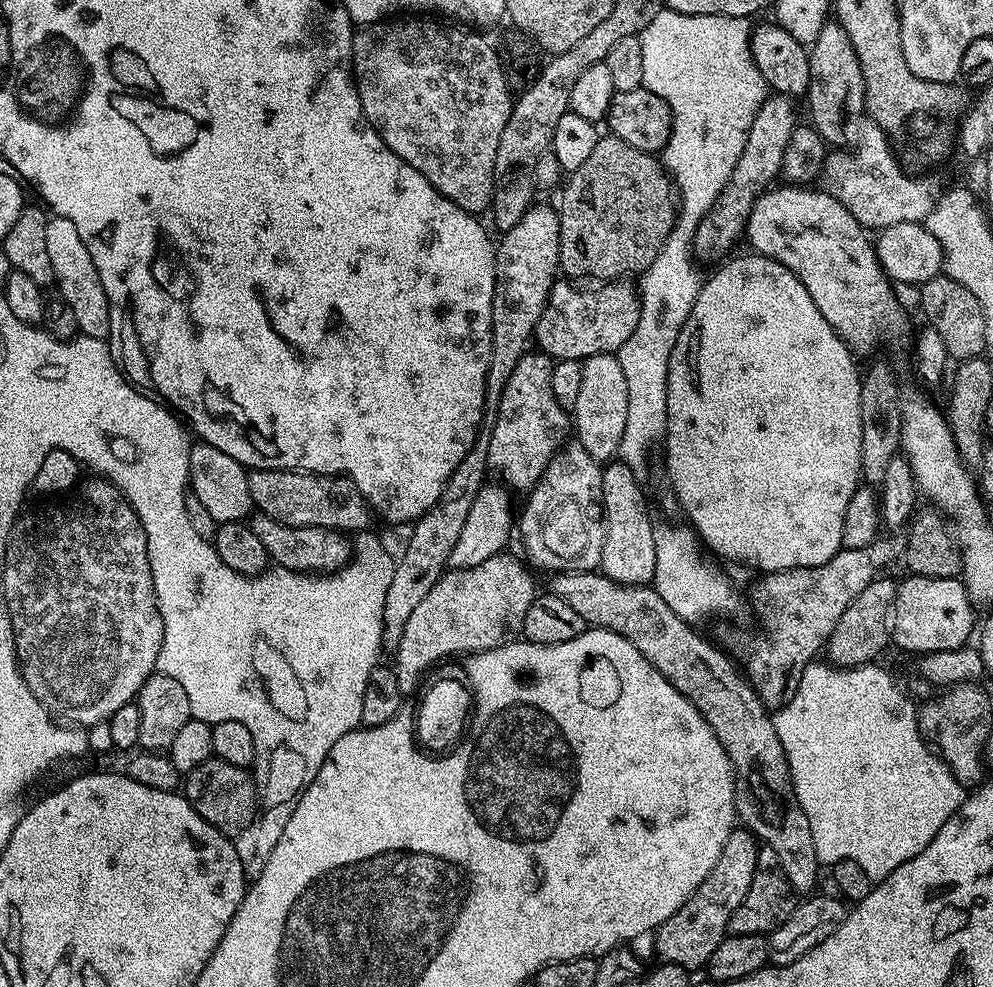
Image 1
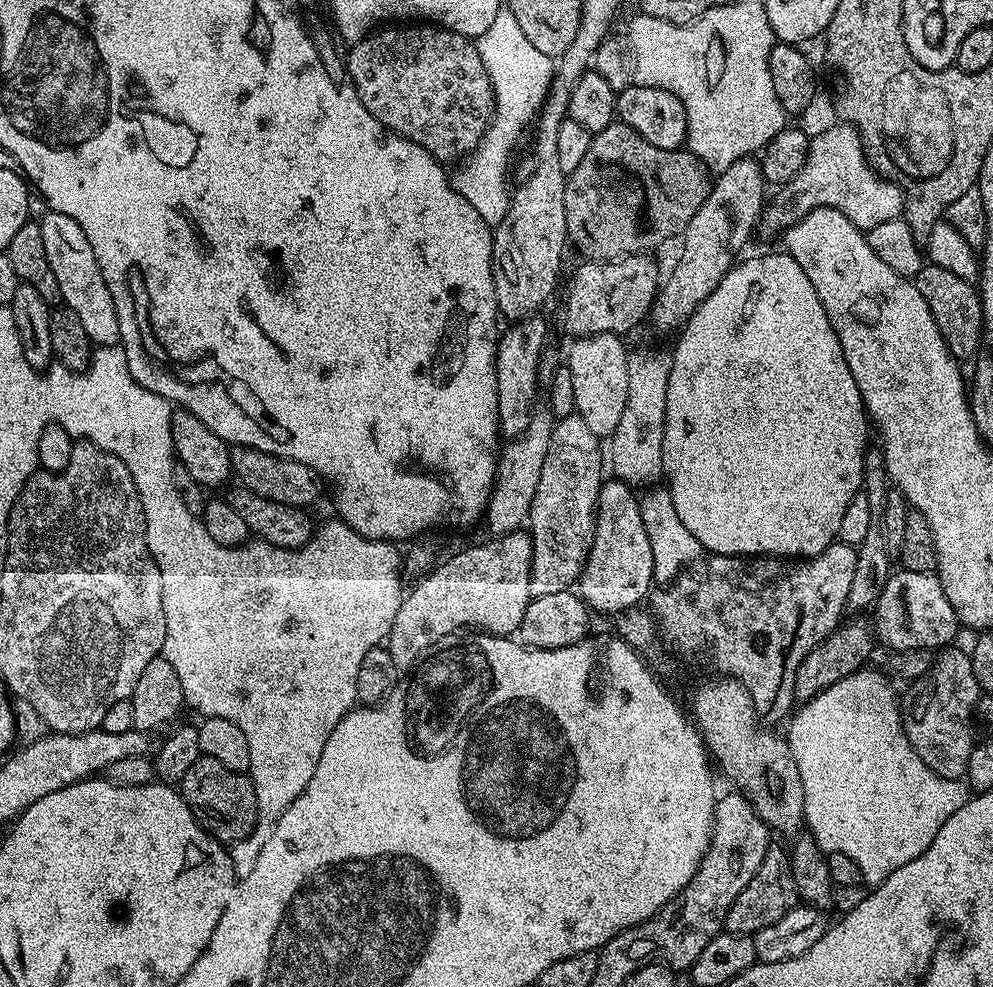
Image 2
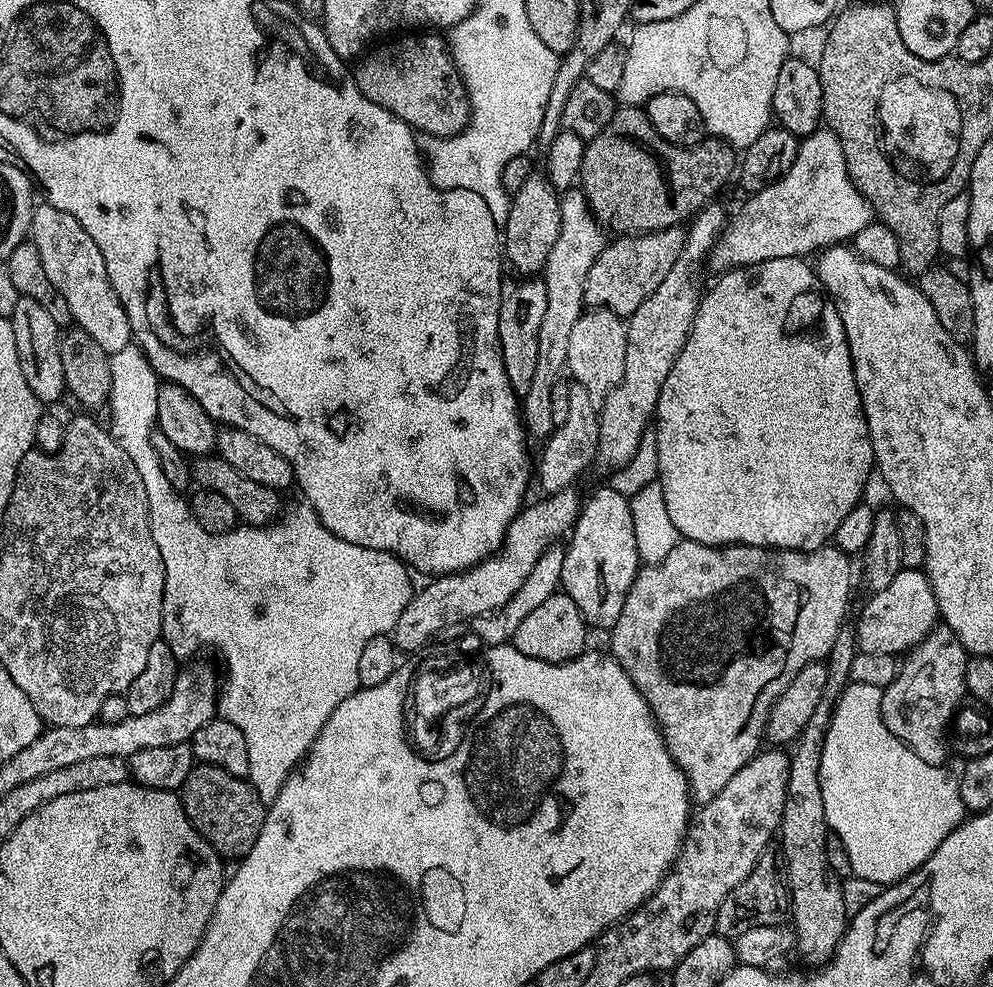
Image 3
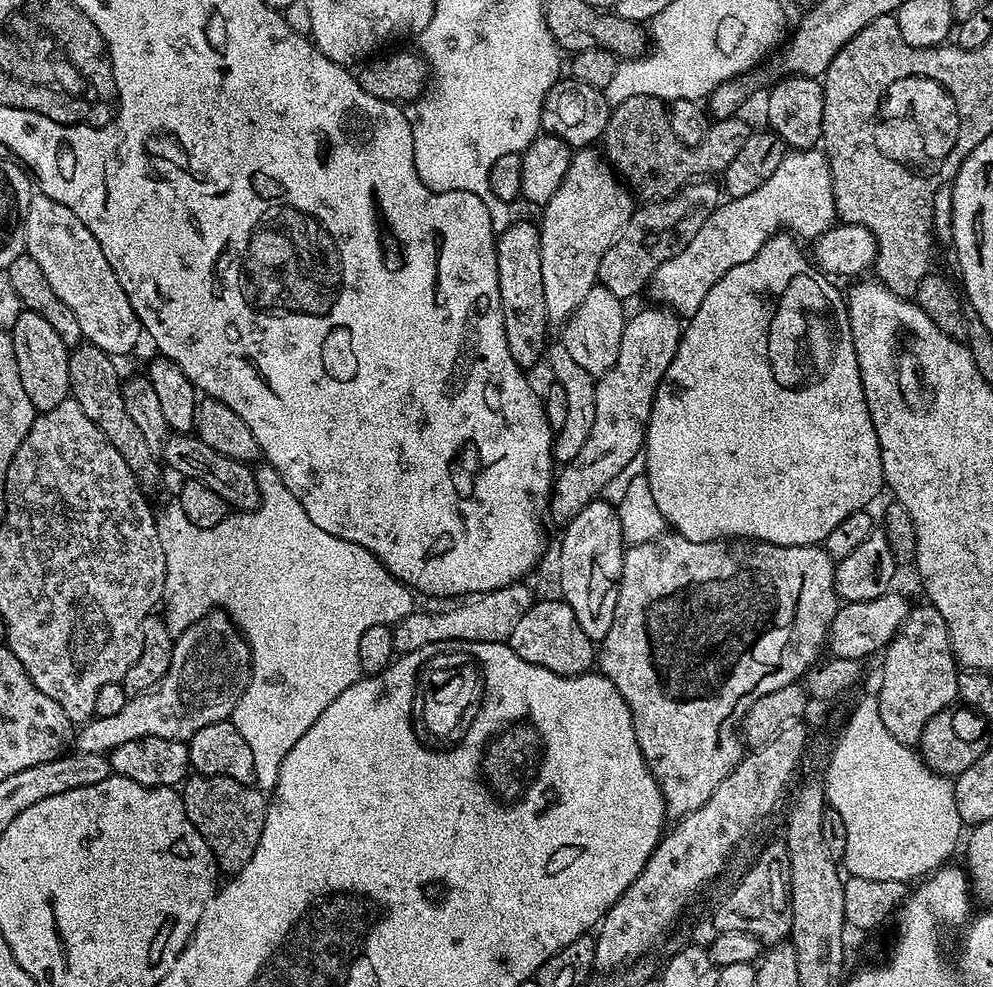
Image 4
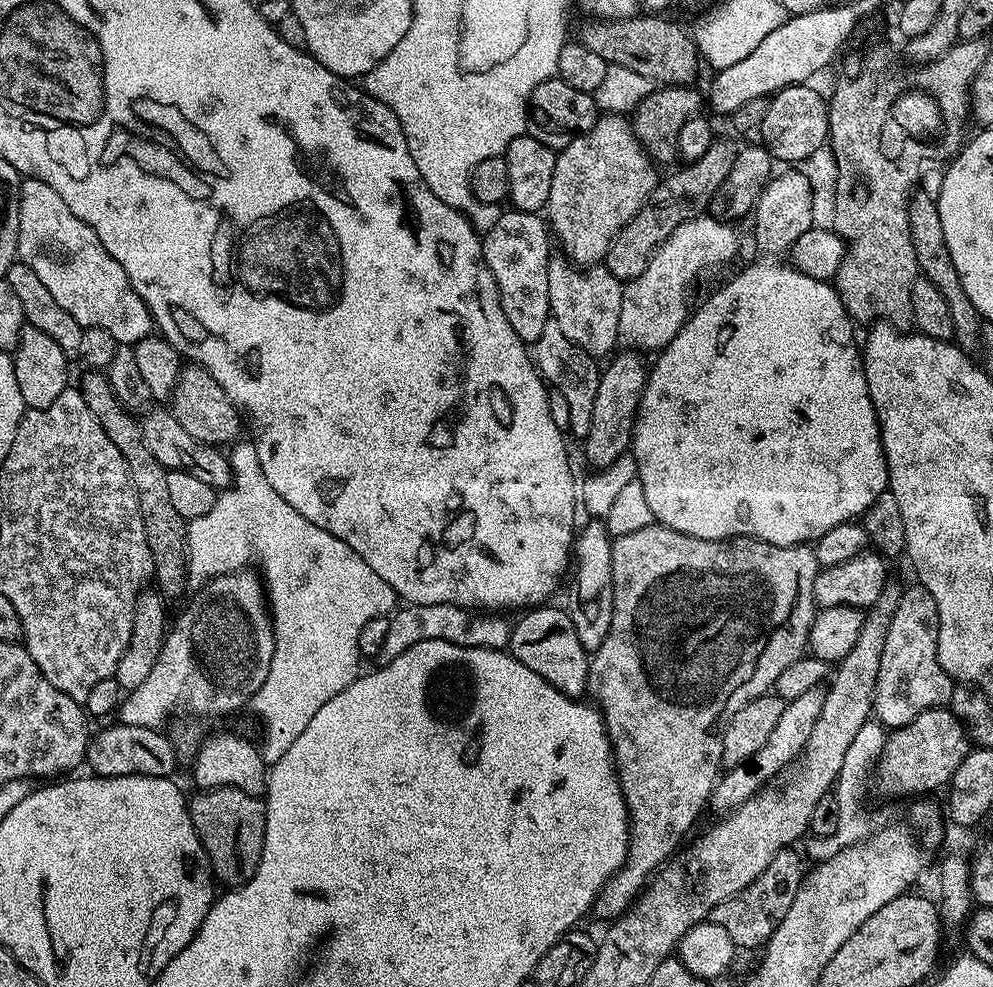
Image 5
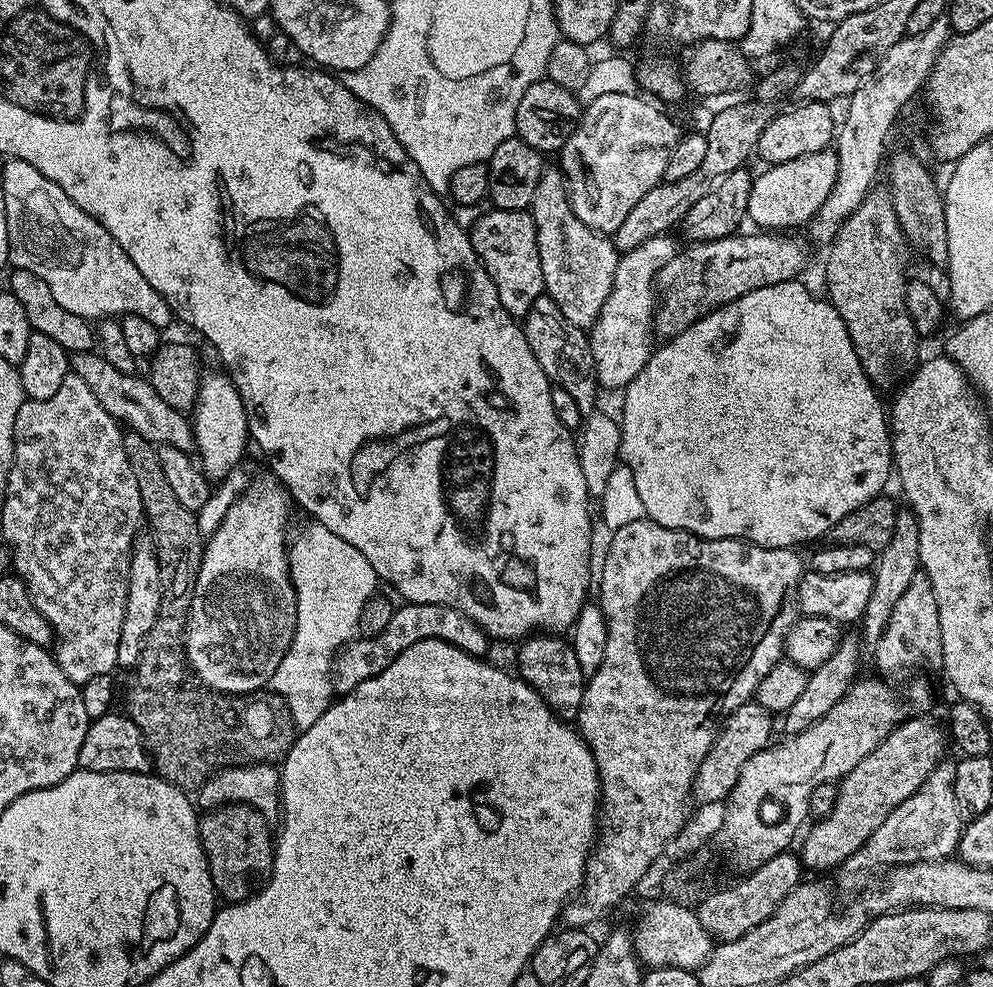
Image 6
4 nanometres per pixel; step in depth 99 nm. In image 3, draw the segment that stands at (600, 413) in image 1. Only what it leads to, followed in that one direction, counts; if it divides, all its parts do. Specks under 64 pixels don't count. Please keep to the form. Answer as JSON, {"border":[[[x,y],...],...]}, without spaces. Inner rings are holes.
{"border":[[[605,308],[586,310],[574,322],[574,330],[570,334],[570,354],[567,371],[575,383],[580,384],[593,398],[603,398],[608,391],[622,378],[622,370],[626,370],[626,334],[625,321]]]}

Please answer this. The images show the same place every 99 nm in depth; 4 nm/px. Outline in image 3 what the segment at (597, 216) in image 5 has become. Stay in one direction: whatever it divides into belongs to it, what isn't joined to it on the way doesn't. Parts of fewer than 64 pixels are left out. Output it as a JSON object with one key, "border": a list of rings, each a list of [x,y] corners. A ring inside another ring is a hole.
{"border":[[[579,190],[563,193],[560,196],[560,233],[550,249],[542,273],[546,286],[546,314],[542,318],[542,327],[538,330],[538,359],[534,379],[530,381],[530,390],[526,390],[522,398],[524,430],[533,441],[547,440],[556,427],[550,411],[552,391],[554,386],[565,379],[570,354],[570,334],[574,330],[574,322],[578,322],[580,315],[586,311],[586,274],[590,274],[590,266],[594,266],[598,254],[602,254],[605,243],[605,229],[589,210],[584,193]]]}

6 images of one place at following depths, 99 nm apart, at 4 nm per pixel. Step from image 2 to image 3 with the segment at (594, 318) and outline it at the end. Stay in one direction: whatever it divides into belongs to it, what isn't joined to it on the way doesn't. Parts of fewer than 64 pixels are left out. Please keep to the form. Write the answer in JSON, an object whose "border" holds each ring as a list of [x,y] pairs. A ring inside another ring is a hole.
{"border":[[[677,226],[658,230],[657,232],[638,232],[634,236],[621,235],[613,242],[605,243],[602,254],[590,266],[590,274],[586,274],[586,290],[584,303],[592,308],[605,308],[621,318],[632,315],[658,286],[662,286],[666,274],[678,262],[684,249],[686,232]]]}

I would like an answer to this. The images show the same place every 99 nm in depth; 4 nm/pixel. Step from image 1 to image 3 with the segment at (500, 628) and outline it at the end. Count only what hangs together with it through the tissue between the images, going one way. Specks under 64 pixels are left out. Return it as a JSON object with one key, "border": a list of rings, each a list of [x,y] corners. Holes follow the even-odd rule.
{"border":[[[572,490],[555,492],[544,498],[544,505],[529,503],[521,507],[519,514],[510,522],[498,551],[473,568],[467,568],[465,572],[450,572],[446,576],[429,579],[429,584],[413,595],[406,610],[398,614],[394,639],[401,653],[419,653],[423,649],[420,647],[431,636],[438,635],[443,628],[452,628],[463,620],[464,623],[470,622],[475,616],[496,612],[506,606],[506,602],[510,602],[510,598],[514,598],[514,594],[522,590],[522,582],[526,582],[530,570],[534,570],[534,565],[538,563],[538,558],[542,558],[545,550],[553,547],[559,541],[556,539],[560,535],[563,537],[576,523],[582,500],[574,493]]]}

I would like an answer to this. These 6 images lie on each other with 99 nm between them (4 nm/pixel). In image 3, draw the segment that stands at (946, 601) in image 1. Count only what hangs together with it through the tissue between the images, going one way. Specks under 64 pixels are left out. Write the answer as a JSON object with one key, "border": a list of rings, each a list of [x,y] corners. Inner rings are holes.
{"border":[[[905,568],[886,586],[886,590],[878,590],[869,595],[869,600],[865,602],[864,609],[860,612],[860,617],[855,617],[857,628],[857,645],[859,651],[870,654],[890,654],[899,657],[909,650],[921,644],[927,636],[937,627],[940,620],[940,607],[934,598],[934,590],[930,586],[927,575],[923,571],[915,568]]]}

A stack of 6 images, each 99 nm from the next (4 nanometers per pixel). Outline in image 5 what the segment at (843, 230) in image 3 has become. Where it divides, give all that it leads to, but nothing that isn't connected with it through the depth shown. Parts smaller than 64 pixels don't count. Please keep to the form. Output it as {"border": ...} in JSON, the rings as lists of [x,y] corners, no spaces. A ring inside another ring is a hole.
{"border":[[[701,214],[682,222],[656,247],[648,260],[646,270],[624,284],[622,314],[620,315],[620,340],[629,349],[641,353],[659,353],[682,330],[690,315],[688,291],[696,276],[712,272],[728,264],[740,252],[740,236],[727,220],[718,220],[711,214]]]}

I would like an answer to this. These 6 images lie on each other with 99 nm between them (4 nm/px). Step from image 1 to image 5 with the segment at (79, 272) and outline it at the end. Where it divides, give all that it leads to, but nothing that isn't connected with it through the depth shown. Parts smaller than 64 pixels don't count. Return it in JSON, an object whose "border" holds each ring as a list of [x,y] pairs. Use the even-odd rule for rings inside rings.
{"border":[[[28,178],[21,183],[16,255],[19,263],[30,266],[30,270],[38,274],[54,302],[86,330],[100,327],[120,346],[131,346],[153,335],[152,311],[138,298],[134,286],[130,286],[126,270],[110,258],[98,234],[94,234],[94,230],[58,198],[58,193],[41,180]]]}

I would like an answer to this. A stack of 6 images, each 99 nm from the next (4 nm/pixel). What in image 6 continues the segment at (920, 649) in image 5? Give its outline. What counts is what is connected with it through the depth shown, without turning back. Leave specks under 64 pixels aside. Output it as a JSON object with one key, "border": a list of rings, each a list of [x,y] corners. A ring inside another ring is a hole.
{"border":[[[917,574],[914,582],[906,586],[902,598],[894,606],[890,620],[882,638],[875,644],[876,664],[883,675],[893,678],[899,672],[908,672],[911,668],[920,668],[927,660],[940,660],[940,623],[938,622],[938,602],[934,599],[934,586],[930,586],[928,577]]]}

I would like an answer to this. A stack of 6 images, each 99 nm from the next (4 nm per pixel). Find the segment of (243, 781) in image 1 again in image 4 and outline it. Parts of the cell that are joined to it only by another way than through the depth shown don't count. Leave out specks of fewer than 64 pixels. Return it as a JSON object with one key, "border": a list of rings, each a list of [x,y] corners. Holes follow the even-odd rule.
{"border":[[[192,774],[182,785],[182,795],[186,818],[190,818],[194,830],[198,830],[206,846],[210,846],[217,869],[227,874],[243,870],[250,858],[254,858],[254,850],[258,850],[258,838],[262,838],[268,813],[265,793],[252,784],[243,784],[234,778]]]}

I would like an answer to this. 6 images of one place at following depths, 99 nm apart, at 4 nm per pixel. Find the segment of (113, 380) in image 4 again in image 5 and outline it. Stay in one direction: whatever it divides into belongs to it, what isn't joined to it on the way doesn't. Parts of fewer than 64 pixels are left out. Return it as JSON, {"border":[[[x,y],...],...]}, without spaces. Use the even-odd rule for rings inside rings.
{"border":[[[103,371],[86,373],[78,381],[78,387],[82,398],[86,398],[86,406],[90,406],[94,418],[98,418],[102,430],[106,430],[110,442],[118,446],[118,454],[122,454],[122,458],[128,463],[128,473],[134,490],[138,494],[138,506],[142,510],[146,542],[150,542],[150,554],[154,558],[155,587],[169,597],[176,596],[183,588],[189,587],[188,526],[170,499],[166,483],[166,474],[169,469],[164,468],[162,462],[154,458],[154,454],[150,454],[150,446],[146,446],[143,423],[124,408],[122,402],[118,402],[108,377]]]}

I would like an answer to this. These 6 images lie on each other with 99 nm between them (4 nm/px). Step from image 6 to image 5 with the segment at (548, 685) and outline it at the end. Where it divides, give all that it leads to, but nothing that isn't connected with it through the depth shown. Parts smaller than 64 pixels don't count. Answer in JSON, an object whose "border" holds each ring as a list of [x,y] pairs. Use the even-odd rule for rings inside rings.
{"border":[[[537,606],[527,609],[520,621],[512,624],[512,633],[508,639],[507,651],[511,652],[522,666],[534,670],[538,678],[550,682],[554,690],[573,698],[580,698],[589,691],[588,665],[590,654],[578,642],[578,630],[563,607]]]}

